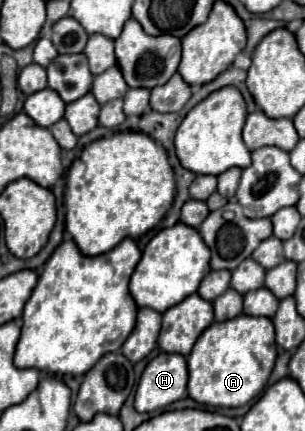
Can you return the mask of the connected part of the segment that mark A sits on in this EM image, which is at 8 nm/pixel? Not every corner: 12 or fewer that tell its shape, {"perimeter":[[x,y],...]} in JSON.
{"perimeter":[[268,317],[216,321],[188,355],[188,395],[242,407],[274,361]]}

